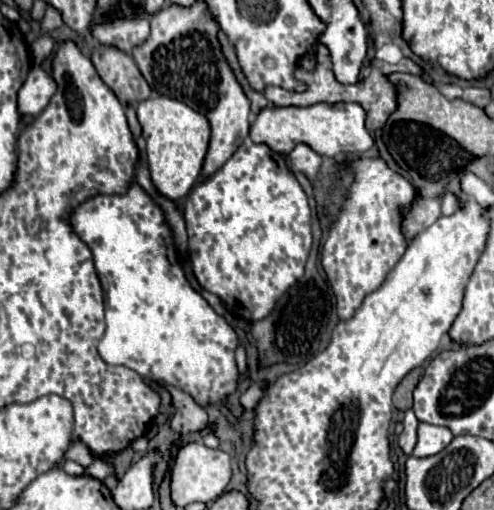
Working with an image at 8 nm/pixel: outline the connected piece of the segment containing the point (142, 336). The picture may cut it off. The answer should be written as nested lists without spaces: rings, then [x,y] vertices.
[[[130,183],[126,193],[96,195],[80,203],[70,213],[70,227],[90,247],[104,291],[106,331],[98,343],[100,357],[108,365],[124,365],[144,379],[174,385],[192,395],[200,407],[220,403],[232,395],[240,379],[234,359],[238,345],[236,331],[188,283],[180,267],[174,249],[174,235],[162,207],[138,183]]]

